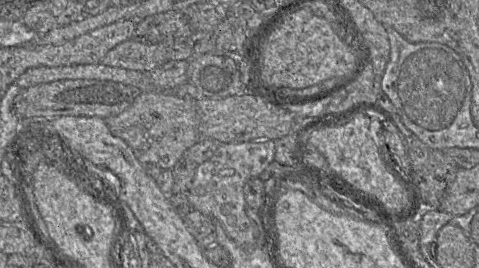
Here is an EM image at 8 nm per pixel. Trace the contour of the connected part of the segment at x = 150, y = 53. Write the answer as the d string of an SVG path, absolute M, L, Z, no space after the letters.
M132 38L111 49L102 64L140 72L151 72L168 60L168 45L164 42L147 45Z

